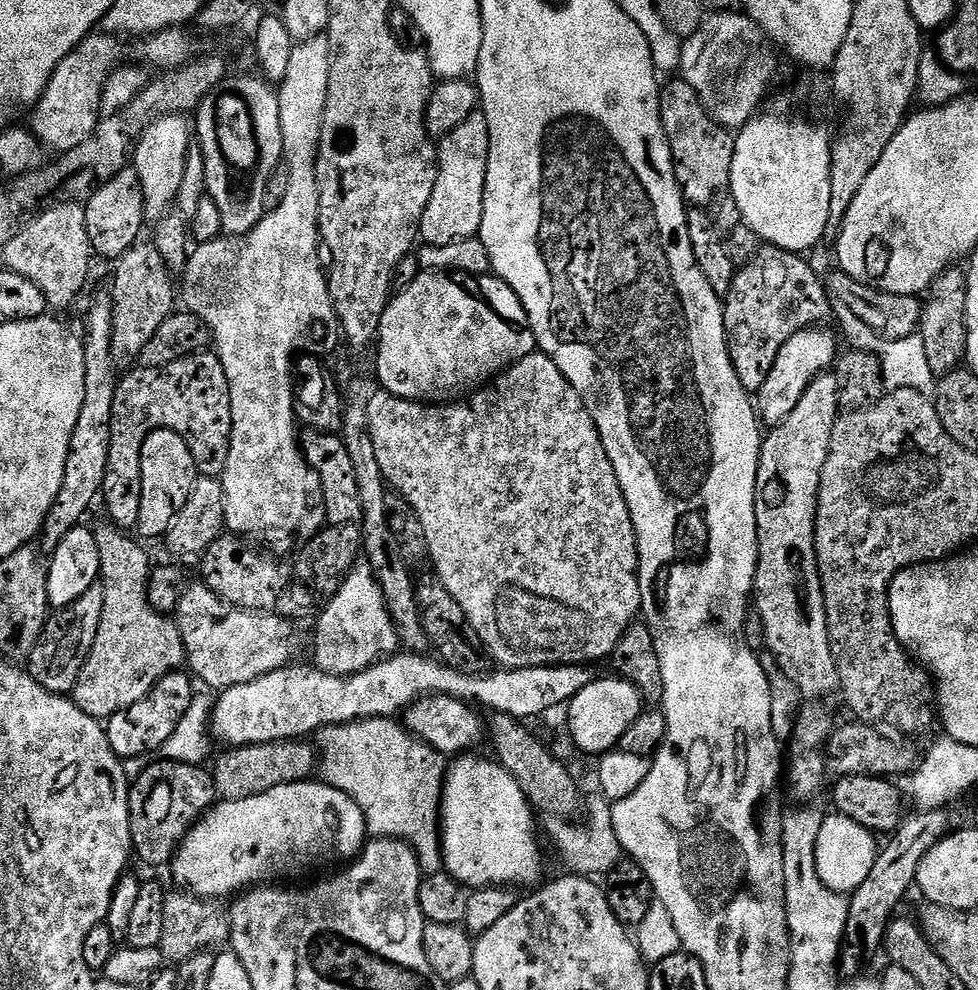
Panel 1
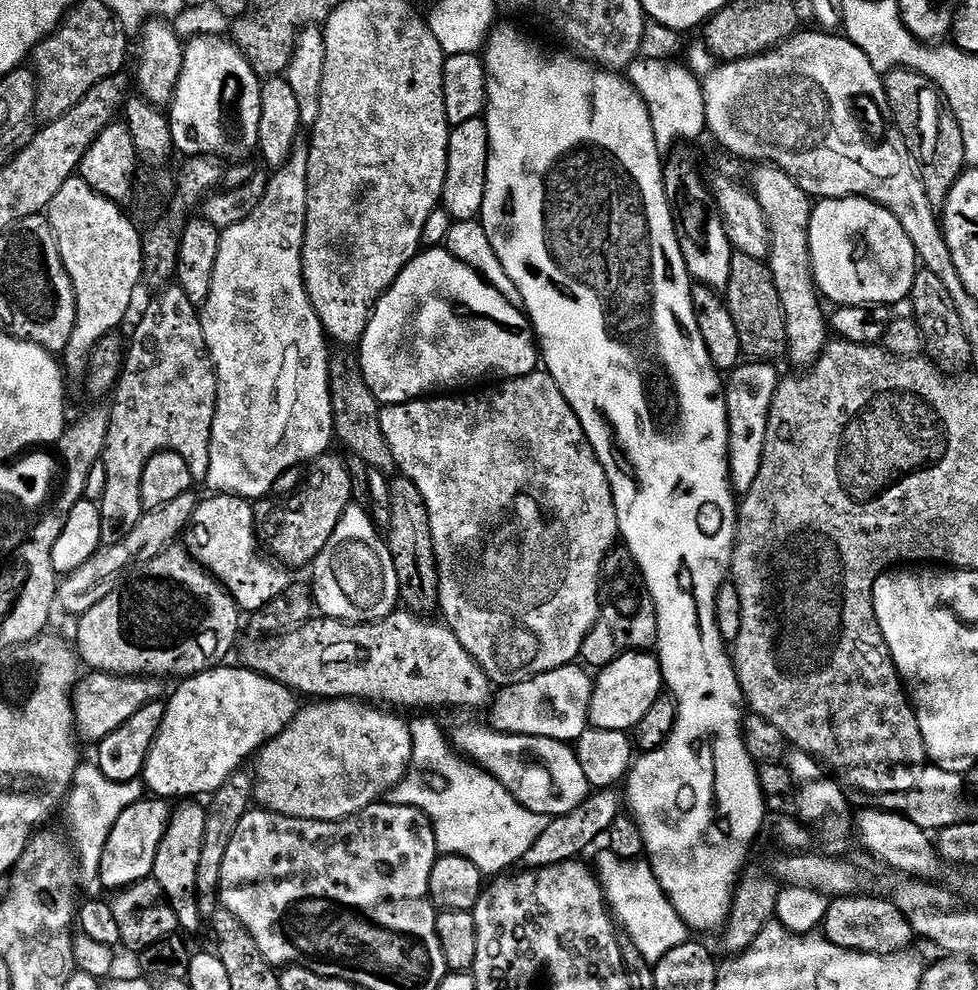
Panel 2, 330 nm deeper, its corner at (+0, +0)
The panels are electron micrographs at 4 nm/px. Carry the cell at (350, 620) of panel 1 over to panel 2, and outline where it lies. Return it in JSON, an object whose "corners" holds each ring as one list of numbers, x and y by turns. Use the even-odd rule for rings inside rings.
{"corners":[[356,502,349,504,338,524,334,526,334,532,330,534,330,542,326,542,322,554,318,554,318,558,312,561,310,591,321,617,329,620,342,620,345,624,374,624,378,620,385,620,397,611,400,600,400,583,381,529,372,519,369,509,359,508,358,504]]}

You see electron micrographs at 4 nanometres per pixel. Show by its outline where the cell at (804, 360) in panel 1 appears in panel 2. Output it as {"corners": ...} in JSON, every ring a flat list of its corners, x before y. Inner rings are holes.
{"corners":[[744,362,731,373,726,384,728,397,728,415,730,427,728,430,728,475,732,478,733,489,743,494,754,486,754,478,758,478,758,466,762,466,762,452,766,446,766,428,772,410,772,403,776,397,776,391,782,379,781,373,776,373,771,363,768,362]]}

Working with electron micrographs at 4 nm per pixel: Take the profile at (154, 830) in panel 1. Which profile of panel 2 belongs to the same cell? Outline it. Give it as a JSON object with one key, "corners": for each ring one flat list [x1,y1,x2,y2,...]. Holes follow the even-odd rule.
{"corners":[[184,802,172,814,166,834,158,846,158,858,154,862,152,876,162,886,165,897,172,905,177,925,188,932,196,932,202,923,200,898,196,895,198,882,198,858,202,858,202,838,206,834,206,808,200,802]]}

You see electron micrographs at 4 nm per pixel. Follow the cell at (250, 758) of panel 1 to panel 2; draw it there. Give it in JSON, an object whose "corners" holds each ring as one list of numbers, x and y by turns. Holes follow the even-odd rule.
{"corners":[[324,698,319,702,312,702,309,708,301,707,296,717,286,726,282,734,278,734,268,744,260,749,255,757,256,772,254,771,254,800,261,809,277,812,290,818,299,820,325,820,335,824,337,820,348,820,354,814,366,810,366,806,377,803,383,794,391,793,392,789,404,779,408,772,408,763,412,757,412,729,409,721,399,720,396,716,387,716,387,711,376,706,365,706,352,698]]}

